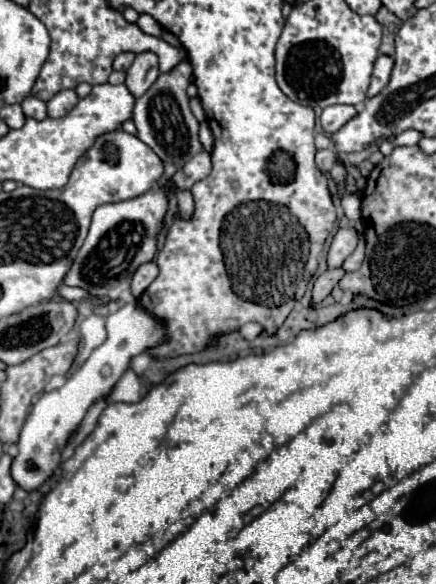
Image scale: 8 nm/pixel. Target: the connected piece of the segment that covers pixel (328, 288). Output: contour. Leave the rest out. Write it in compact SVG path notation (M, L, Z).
M327 269L325 273L321 273L313 285L313 297L311 297L311 305L319 305L327 295L331 295L333 287L339 283L339 279L345 275L343 269Z

